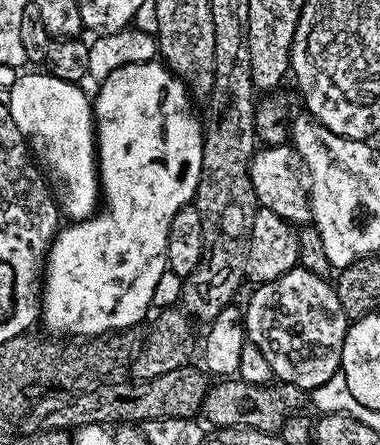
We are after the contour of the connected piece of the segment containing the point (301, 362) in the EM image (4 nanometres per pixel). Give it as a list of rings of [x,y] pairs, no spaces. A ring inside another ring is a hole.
[[[296,267],[269,283],[254,286],[253,292],[245,304],[247,340],[269,359],[269,367],[282,384],[310,391],[341,369],[349,318],[328,278]]]

